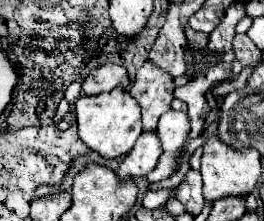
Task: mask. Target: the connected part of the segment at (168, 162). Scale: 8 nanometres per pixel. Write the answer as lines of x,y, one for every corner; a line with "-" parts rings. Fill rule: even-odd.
167,111
159,119
157,127
157,137
163,145
163,153
159,157
157,167
147,175
149,183
157,183
161,179
167,179
173,175
177,157
181,155
181,147
187,141
187,135
191,131
189,115
185,111

